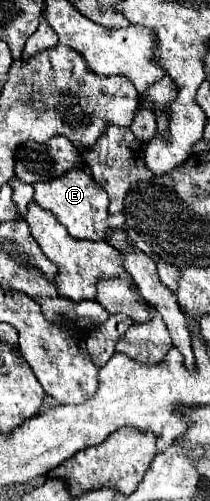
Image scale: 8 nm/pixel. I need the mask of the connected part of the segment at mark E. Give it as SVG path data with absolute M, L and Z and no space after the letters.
M86 168L70 170L70 174L62 174L62 178L54 178L50 182L36 182L34 184L34 200L44 210L50 210L56 220L68 230L74 238L86 240L104 240L108 232L108 194L90 178Z

